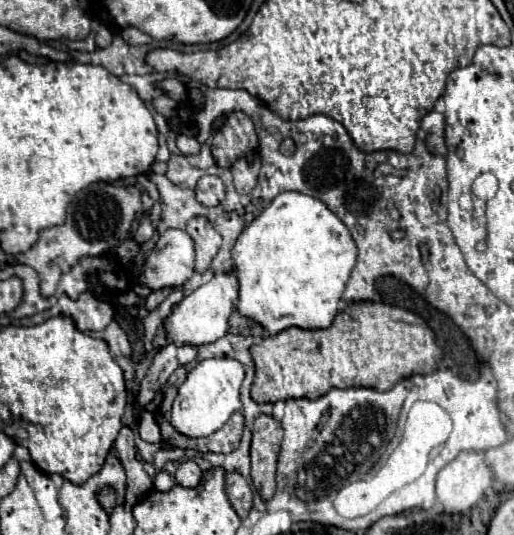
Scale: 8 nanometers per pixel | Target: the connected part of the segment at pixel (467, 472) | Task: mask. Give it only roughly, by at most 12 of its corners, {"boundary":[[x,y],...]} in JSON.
{"boundary":[[462,452],[436,478],[448,514],[466,514],[492,484],[484,454]]}

